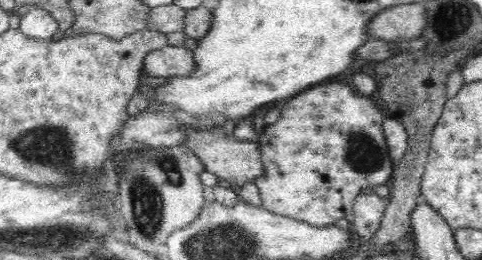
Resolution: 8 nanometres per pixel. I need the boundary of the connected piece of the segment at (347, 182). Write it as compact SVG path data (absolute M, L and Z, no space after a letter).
M347 83L319 84L284 102L279 120L266 126L258 139L264 173L253 184L259 189L262 207L319 228L334 225L339 218L345 219L345 214L353 211L354 202L363 188L383 186L394 174L395 164L382 127L384 120L375 103L369 97L359 95Z

